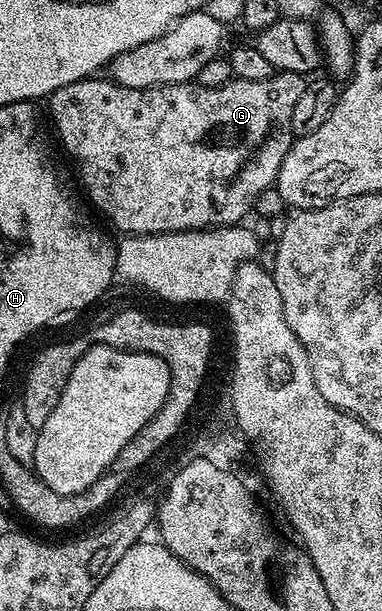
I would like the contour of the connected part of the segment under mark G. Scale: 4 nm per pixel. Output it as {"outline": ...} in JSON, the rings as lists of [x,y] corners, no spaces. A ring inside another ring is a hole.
{"outline":[[[276,72],[262,82],[246,82],[231,79],[220,88],[207,88],[195,82],[187,84],[163,84],[161,88],[131,88],[122,86],[111,78],[85,78],[70,86],[62,86],[52,93],[47,101],[52,111],[52,124],[64,143],[64,148],[76,159],[80,167],[80,176],[84,179],[84,188],[92,199],[92,204],[98,211],[117,228],[128,236],[167,236],[169,232],[195,232],[210,228],[236,226],[241,223],[244,215],[253,211],[253,204],[262,190],[273,187],[276,175],[290,150],[294,133],[292,130],[292,115],[294,106],[298,106],[298,98],[304,96],[306,80],[298,72]]]}

